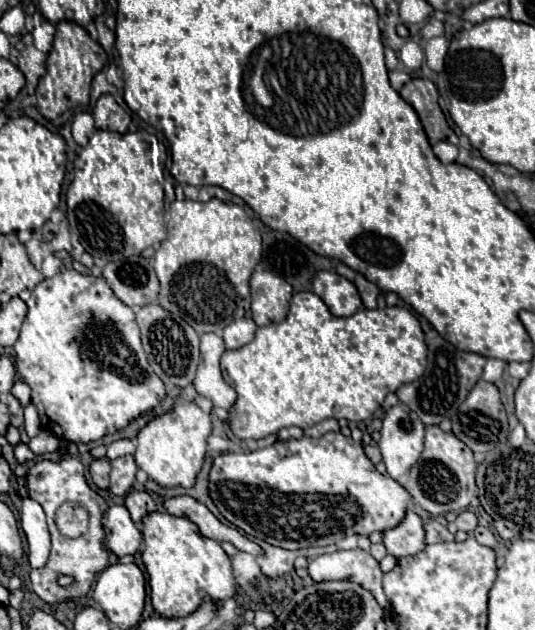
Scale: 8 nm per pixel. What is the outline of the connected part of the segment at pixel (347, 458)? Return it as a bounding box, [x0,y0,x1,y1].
[208,432,410,550]

